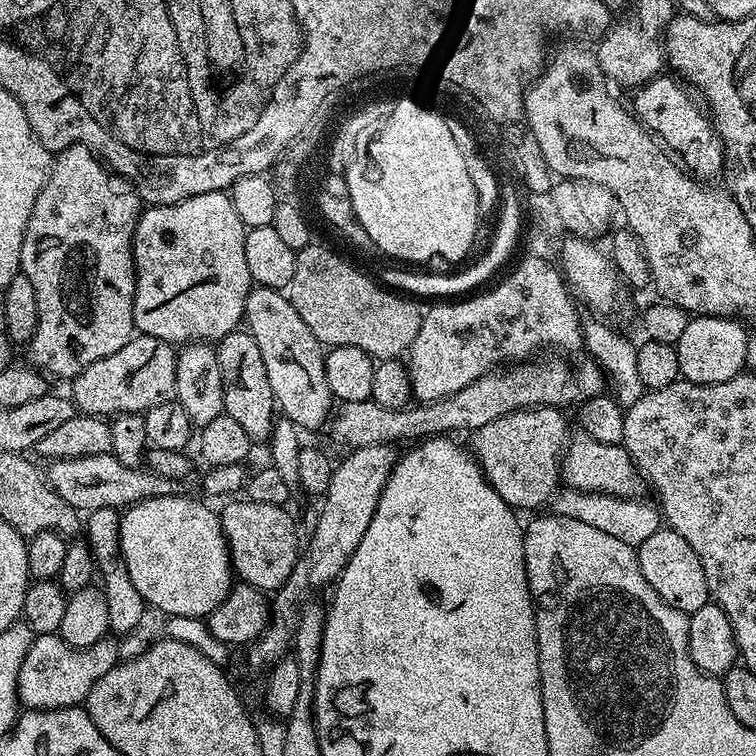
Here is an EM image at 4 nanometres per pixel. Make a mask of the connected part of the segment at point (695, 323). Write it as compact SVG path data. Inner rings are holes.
M697 316L689 319L686 331L675 344L681 377L699 384L730 382L746 368L746 346L749 329L743 328L739 319L731 316Z

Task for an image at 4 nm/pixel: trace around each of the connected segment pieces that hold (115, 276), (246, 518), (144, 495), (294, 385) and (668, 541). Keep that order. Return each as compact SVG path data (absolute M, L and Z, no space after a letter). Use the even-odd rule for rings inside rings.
M72 144L53 159L52 170L48 173L48 180L44 189L38 194L34 202L34 210L30 214L30 222L26 226L26 234L22 238L22 254L20 255L20 272L30 278L34 286L34 294L38 297L38 330L34 338L26 346L26 352L33 365L41 373L49 377L61 376L65 382L71 381L78 374L84 372L86 366L98 362L98 358L106 358L106 354L114 354L114 350L122 350L126 342L130 342L136 332L134 322L134 290L136 289L136 267L132 257L132 239L136 229L136 219L140 217L142 201L140 193L122 176L117 176L113 169L105 166L95 152L91 152L84 144Z
M232 498L224 509L219 509L220 525L228 543L233 573L243 583L259 588L265 594L275 593L290 578L302 552L296 524L287 507L247 498ZM300 552L300 553L299 553Z
M112 453L55 460L48 468L48 483L79 512L91 512L102 507L124 508L152 497L181 496L189 491L190 486L188 480L164 478L151 470L123 466Z
M256 286L246 298L244 320L247 331L252 333L254 342L258 342L258 350L262 353L262 363L266 366L266 378L270 378L270 390L274 390L274 398L283 419L291 420L301 430L323 429L334 411L332 387L326 378L326 366L324 365L326 352L320 340L314 338L310 326L302 322L302 314L294 310L294 306L288 301L283 291Z
M661 526L646 542L642 542L636 557L642 570L642 578L646 578L646 582L650 582L650 586L658 590L658 598L662 598L662 602L689 614L694 610L702 610L702 606L709 604L710 597L702 562L698 562L698 554L694 554L690 542L686 542L682 534L667 526Z

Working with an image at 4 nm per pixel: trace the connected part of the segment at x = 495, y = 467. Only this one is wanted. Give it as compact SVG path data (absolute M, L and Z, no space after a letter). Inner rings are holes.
M521 408L519 412L500 416L494 422L486 422L486 426L471 433L470 451L479 462L485 480L510 507L517 510L540 508L543 504L545 507L561 487L564 449L570 439L568 420L564 415L565 413L558 408Z

